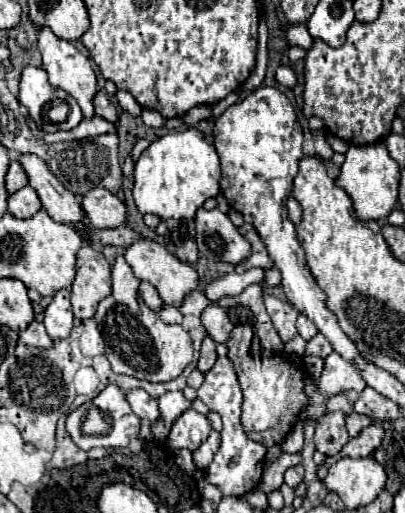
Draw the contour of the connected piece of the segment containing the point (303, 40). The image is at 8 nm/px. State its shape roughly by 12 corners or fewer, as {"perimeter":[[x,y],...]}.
{"perimeter":[[290,23],[286,29],[288,45],[312,47],[308,27]]}

